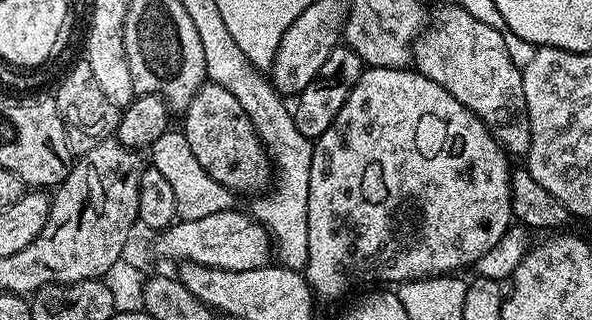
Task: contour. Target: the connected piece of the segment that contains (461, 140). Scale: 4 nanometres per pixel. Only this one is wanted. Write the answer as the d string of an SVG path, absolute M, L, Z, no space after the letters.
M373 66L364 69L361 80L357 80L357 84L353 84L353 92L349 92L349 100L345 100L341 112L337 112L333 124L329 124L329 128L325 128L322 136L314 139L313 142L313 160L309 168L309 216L307 217L307 227L309 228L309 260L305 267L305 277L311 284L314 297L316 299L324 298L325 301L331 302L334 298L341 297L350 286L355 286L358 282L379 282L375 284L391 284L387 282L392 282L392 284L398 284L400 282L413 282L417 278L447 276L452 272L459 272L462 266L467 266L467 268L474 267L475 262L481 260L481 256L485 256L485 252L489 252L489 248L493 248L493 244L497 244L497 240L501 240L501 236L505 236L505 232L511 229L513 225L513 215L511 212L511 171L513 166L512 163L509 164L507 161L509 161L507 151L491 135L487 125L469 108L465 108L465 104L461 104L461 100L449 96L449 92L445 92L445 88L441 88L441 84L433 84L433 80L429 80L424 74L420 74L414 68L398 70L397 68Z

